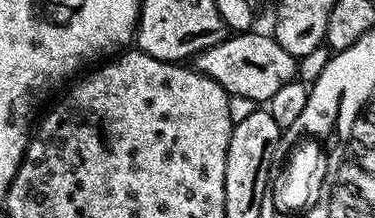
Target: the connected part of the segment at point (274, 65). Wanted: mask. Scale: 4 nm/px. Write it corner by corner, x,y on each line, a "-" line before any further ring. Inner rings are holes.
269,32
236,33
227,36
225,41
216,43
216,47
208,47
208,51
193,58
193,68
208,75
231,97
244,95
244,99
252,99
259,103
269,103
272,95
284,87
284,83
295,80
298,72
296,58
289,54

